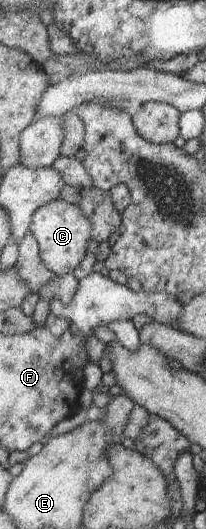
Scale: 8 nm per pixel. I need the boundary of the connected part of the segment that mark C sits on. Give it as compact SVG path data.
M61 199L37 209L32 215L28 231L35 236L41 259L45 262L47 269L57 276L73 274L87 255L87 243L92 239L92 225L81 208Z

